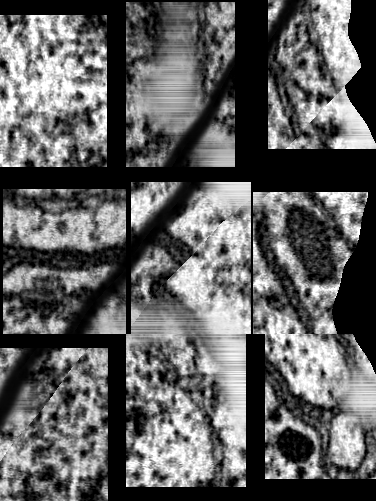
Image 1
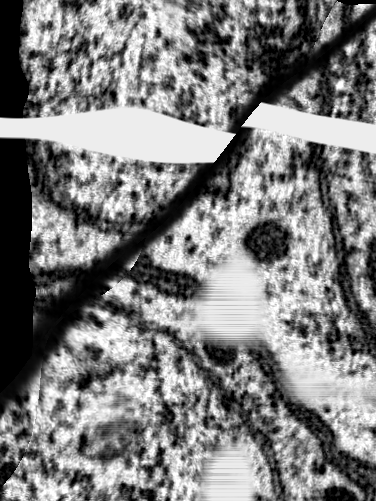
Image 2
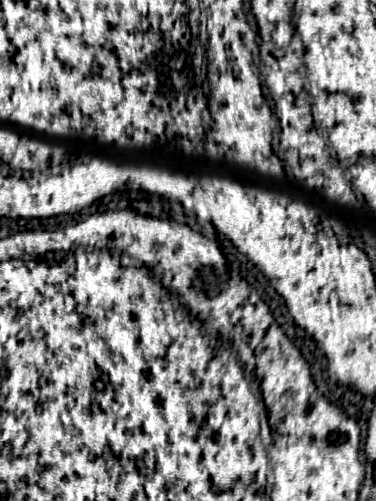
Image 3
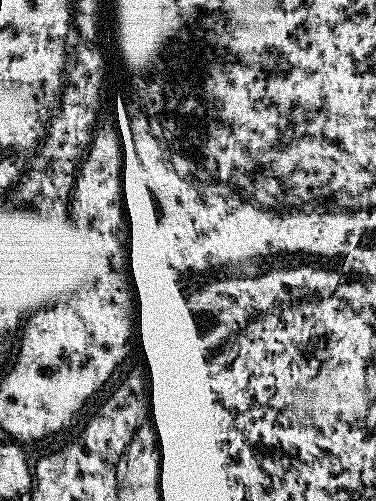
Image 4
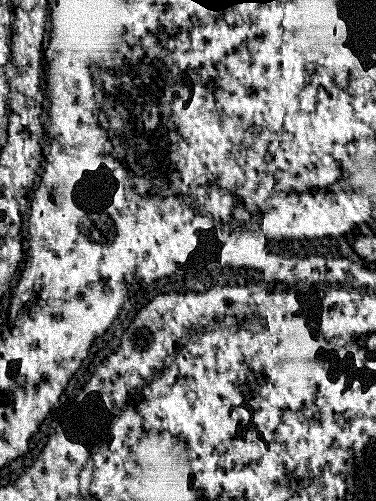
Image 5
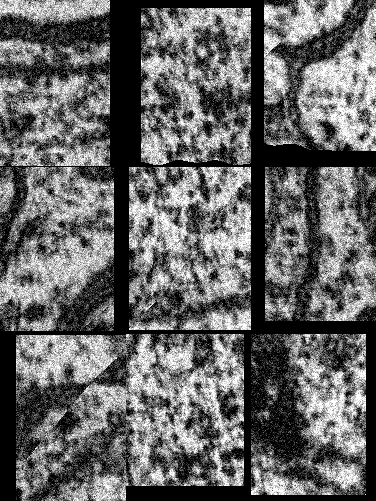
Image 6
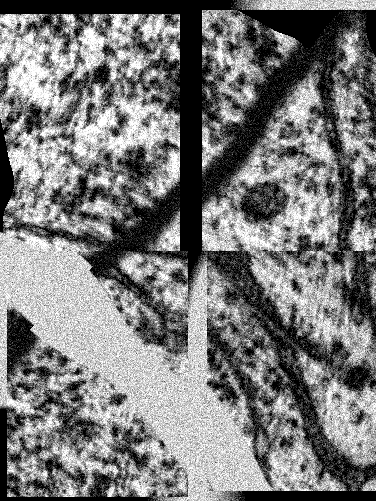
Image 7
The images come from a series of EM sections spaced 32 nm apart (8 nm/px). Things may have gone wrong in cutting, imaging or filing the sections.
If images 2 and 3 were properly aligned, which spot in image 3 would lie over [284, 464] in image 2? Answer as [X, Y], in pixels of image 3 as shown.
[275, 407]

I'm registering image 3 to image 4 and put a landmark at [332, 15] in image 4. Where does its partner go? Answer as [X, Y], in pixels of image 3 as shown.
[44, 2]

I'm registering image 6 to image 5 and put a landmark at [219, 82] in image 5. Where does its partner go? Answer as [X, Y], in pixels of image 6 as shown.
[348, 352]

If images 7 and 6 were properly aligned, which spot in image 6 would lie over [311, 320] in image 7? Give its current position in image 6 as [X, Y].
[46, 286]

